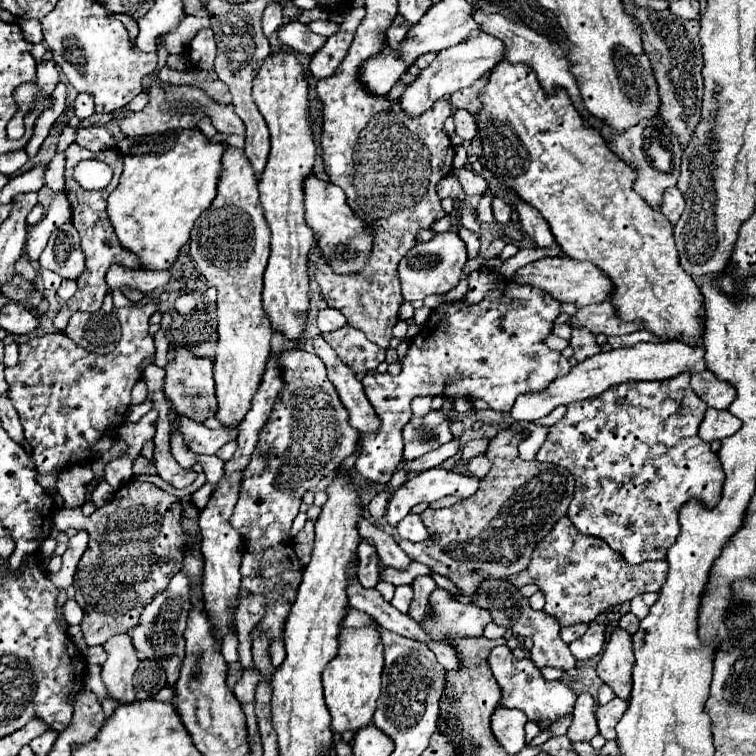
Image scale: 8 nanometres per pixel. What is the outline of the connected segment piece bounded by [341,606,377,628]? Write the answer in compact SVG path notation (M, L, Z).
M351 606L341 622L343 628L361 628L361 626L369 626L369 624L377 624L375 618L369 618L369 614L361 614L359 610L353 610Z

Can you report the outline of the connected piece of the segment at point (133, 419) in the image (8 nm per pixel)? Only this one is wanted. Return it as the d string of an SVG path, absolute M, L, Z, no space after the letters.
M149 398L143 402L143 404L139 404L137 406L129 406L127 414L125 416L126 422L136 423L138 422L143 415L145 415L148 411L151 410L151 401Z

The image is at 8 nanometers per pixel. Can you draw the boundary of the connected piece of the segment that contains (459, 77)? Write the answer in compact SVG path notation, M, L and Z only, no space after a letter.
M483 32L453 48L441 50L437 54L437 58L431 62L431 66L421 70L417 74L417 78L405 86L405 90L399 98L401 110L405 110L405 114L409 114L409 116L421 116L421 112L429 110L439 98L447 98L453 92L457 92L459 88L471 86L475 80L485 76L503 58L505 58L505 46L497 38L491 38L489 34L483 34Z

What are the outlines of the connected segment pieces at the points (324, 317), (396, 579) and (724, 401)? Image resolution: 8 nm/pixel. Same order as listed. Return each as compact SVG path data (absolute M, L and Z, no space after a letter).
M325 308L319 312L317 316L317 324L319 324L319 330L321 332L331 332L331 330L337 330L341 326L347 324L345 316L335 308Z
M413 562L413 566L409 566L409 570L393 570L393 568L387 568L379 578L385 580L385 582L391 582L393 586L401 586L401 584L411 584L419 574L431 576L431 573L432 570L429 570L425 564Z
M705 370L701 374L691 376L691 388L697 392L697 396L709 406L717 410L727 410L731 402L735 400L733 386L729 388L727 382L721 382L715 378L713 372Z

